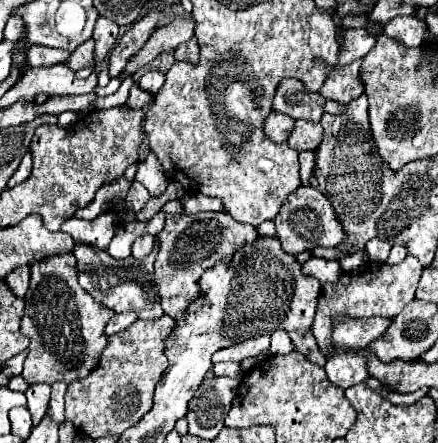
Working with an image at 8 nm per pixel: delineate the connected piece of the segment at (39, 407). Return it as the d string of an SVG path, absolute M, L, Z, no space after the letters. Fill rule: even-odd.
M44 383L30 385L25 392L27 409L29 410L29 413L31 413L33 427L37 426L44 418L50 393L51 386Z

